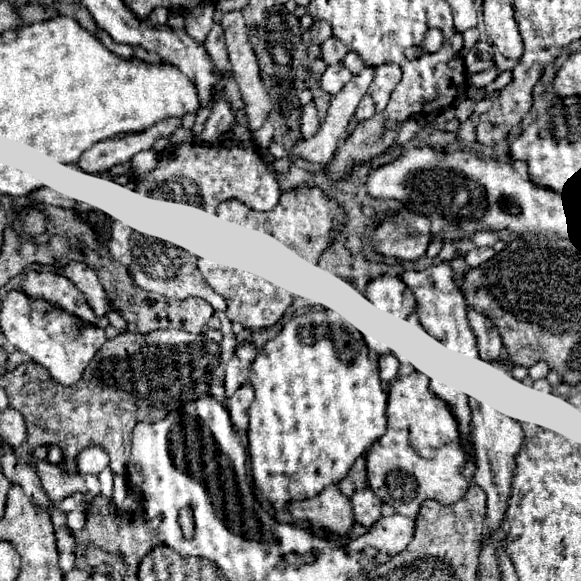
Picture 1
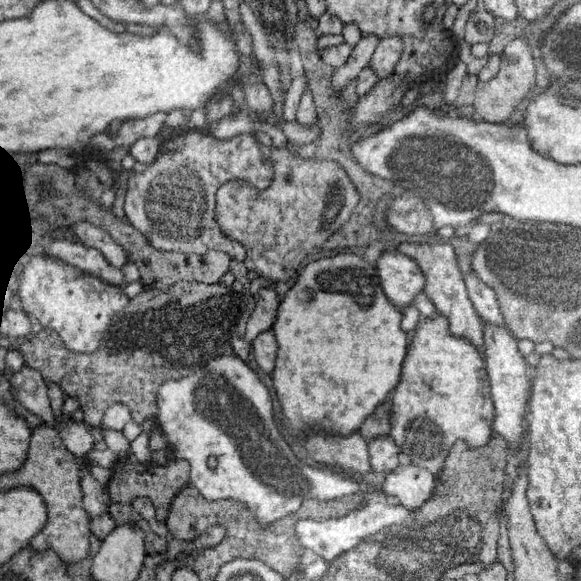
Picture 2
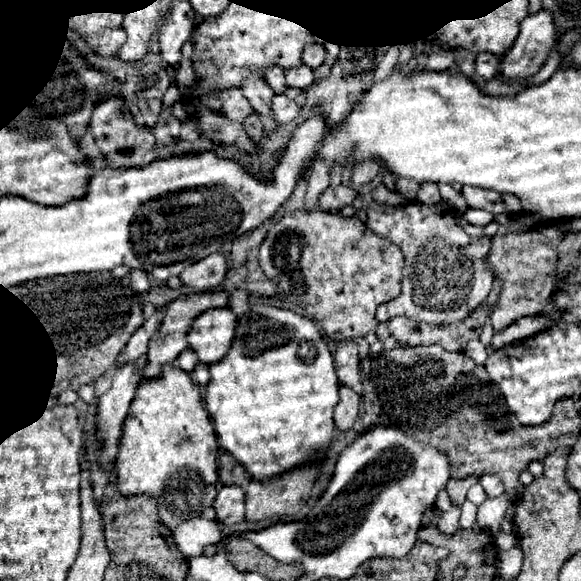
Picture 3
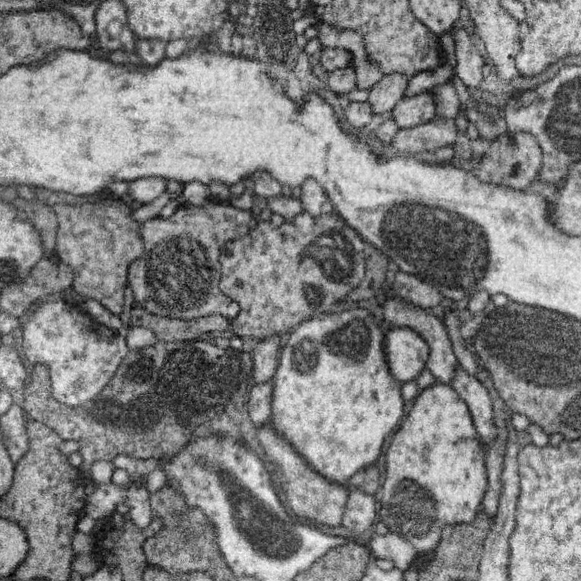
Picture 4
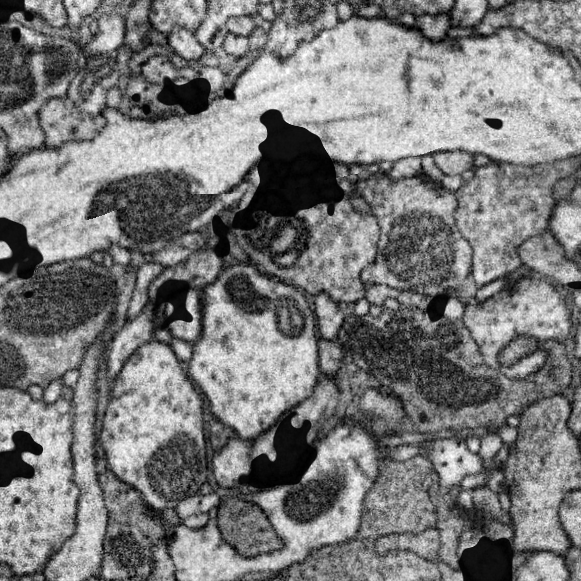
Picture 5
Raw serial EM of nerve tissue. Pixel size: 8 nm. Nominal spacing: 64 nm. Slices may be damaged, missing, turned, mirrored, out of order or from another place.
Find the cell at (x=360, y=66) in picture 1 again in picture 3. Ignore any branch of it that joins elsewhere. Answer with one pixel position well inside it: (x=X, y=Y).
(x=275, y=76)

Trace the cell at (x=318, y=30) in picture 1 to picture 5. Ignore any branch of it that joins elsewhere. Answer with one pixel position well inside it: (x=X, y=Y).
(x=243, y=26)

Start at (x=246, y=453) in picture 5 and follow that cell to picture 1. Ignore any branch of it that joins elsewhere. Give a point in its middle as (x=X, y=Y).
(x=365, y=507)

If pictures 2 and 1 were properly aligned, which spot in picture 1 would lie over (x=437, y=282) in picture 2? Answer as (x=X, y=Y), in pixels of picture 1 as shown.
(x=434, y=307)

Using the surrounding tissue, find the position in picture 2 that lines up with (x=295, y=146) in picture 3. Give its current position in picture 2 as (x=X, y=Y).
(x=332, y=89)

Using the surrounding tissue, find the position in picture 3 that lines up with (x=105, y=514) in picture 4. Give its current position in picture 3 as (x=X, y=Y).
(x=485, y=529)

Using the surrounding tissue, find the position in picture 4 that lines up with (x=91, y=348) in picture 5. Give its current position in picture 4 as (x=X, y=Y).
(x=504, y=395)

